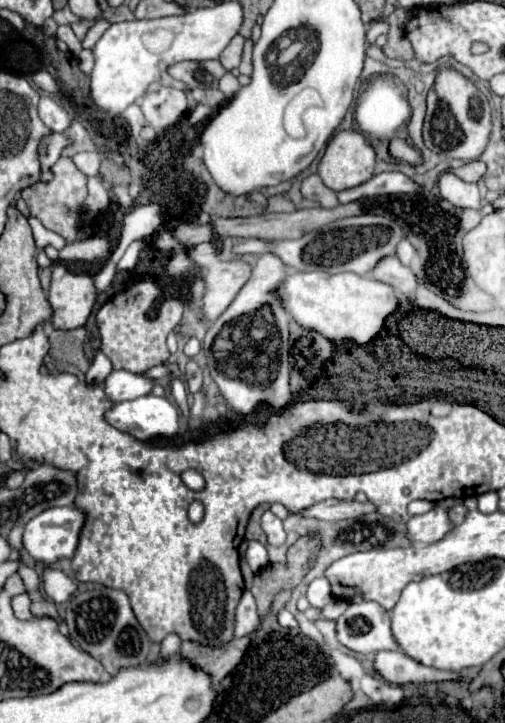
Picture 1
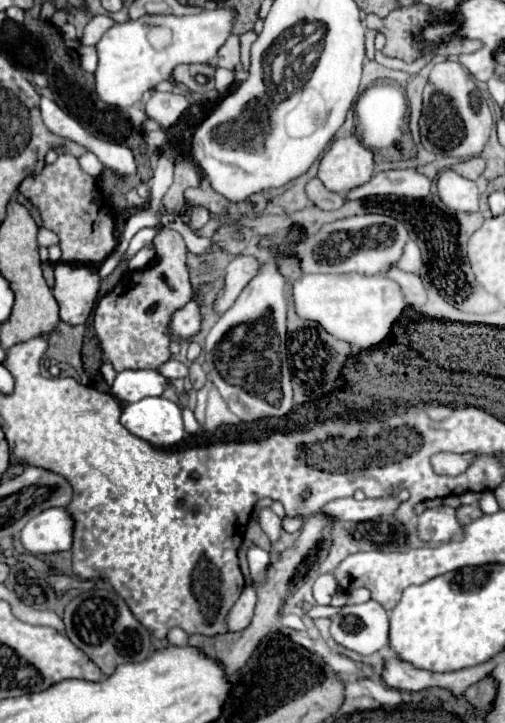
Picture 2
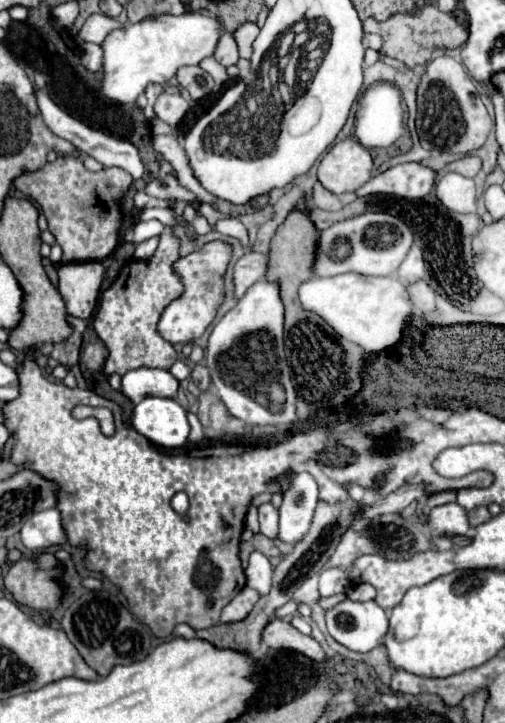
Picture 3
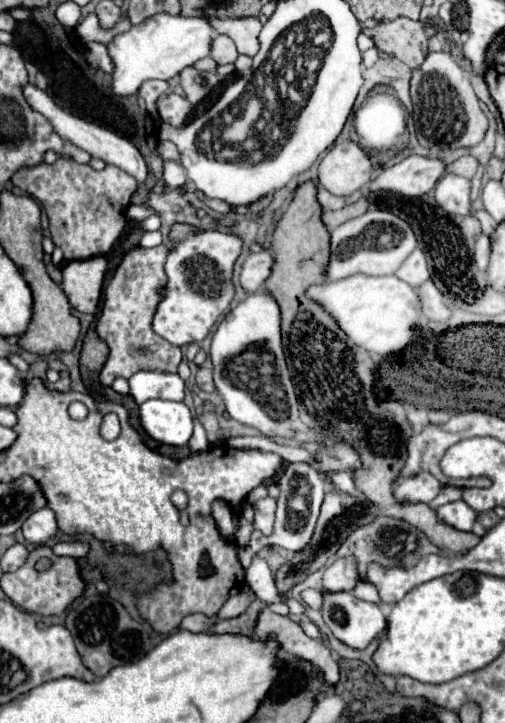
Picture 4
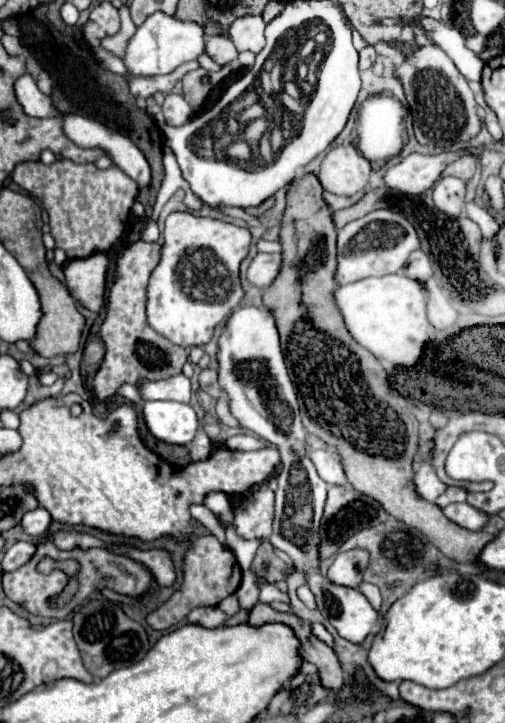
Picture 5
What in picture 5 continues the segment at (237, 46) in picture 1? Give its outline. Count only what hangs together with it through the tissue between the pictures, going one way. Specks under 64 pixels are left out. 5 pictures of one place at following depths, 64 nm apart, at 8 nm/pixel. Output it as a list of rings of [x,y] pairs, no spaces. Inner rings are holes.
[[[216,34],[216,36],[208,38],[206,54],[218,64],[230,64],[230,62],[234,62],[238,58],[232,40],[228,36],[224,36],[224,34]]]

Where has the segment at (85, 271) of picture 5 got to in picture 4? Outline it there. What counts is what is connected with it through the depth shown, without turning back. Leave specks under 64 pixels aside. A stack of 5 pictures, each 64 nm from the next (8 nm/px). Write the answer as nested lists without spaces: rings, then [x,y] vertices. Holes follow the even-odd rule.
[[[96,256],[92,260],[74,260],[62,266],[62,290],[74,310],[96,314],[102,296],[102,282],[106,274],[106,260]]]

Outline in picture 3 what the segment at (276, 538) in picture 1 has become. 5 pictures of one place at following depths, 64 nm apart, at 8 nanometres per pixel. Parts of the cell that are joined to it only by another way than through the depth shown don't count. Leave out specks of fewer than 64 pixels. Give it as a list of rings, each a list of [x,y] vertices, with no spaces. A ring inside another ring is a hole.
[[[270,502],[262,504],[258,510],[260,510],[260,532],[274,540],[278,536],[278,510]]]

